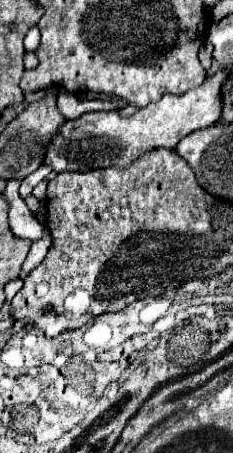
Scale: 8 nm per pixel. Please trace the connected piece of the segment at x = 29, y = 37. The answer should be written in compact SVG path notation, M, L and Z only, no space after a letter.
M33 26L33 28L29 28L29 32L23 38L23 46L27 52L33 52L33 50L37 50L37 44L39 44L39 28Z

